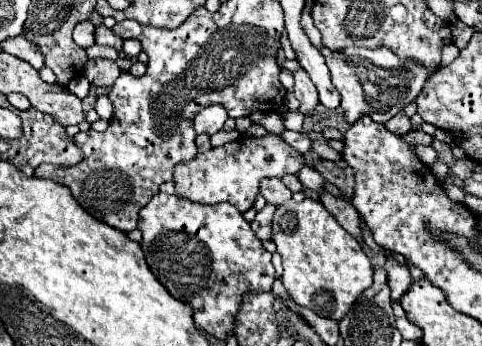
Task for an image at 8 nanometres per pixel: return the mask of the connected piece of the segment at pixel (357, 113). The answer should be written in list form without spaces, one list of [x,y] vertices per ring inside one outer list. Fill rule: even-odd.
[[[349,47],[333,55],[329,55],[327,49],[321,49],[321,53],[331,71],[331,81],[341,95],[341,107],[345,109],[349,125],[355,123],[361,115],[369,115],[375,123],[387,123],[393,115],[403,111],[421,93],[423,83],[429,75],[427,67],[419,65],[413,59],[399,59],[387,47],[379,49]],[[335,81],[343,81],[343,85]]]

